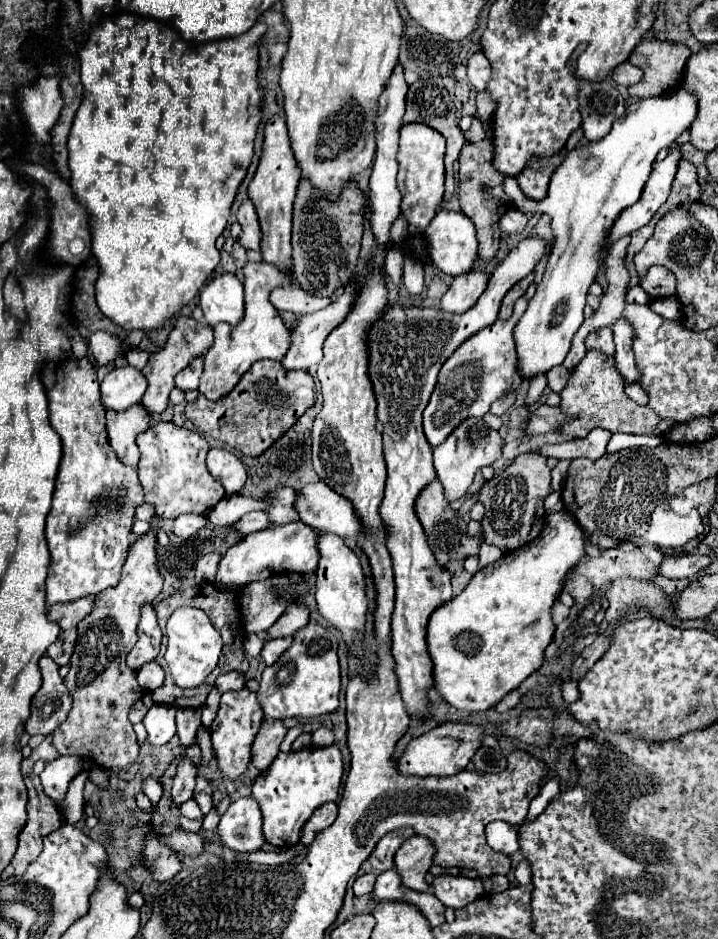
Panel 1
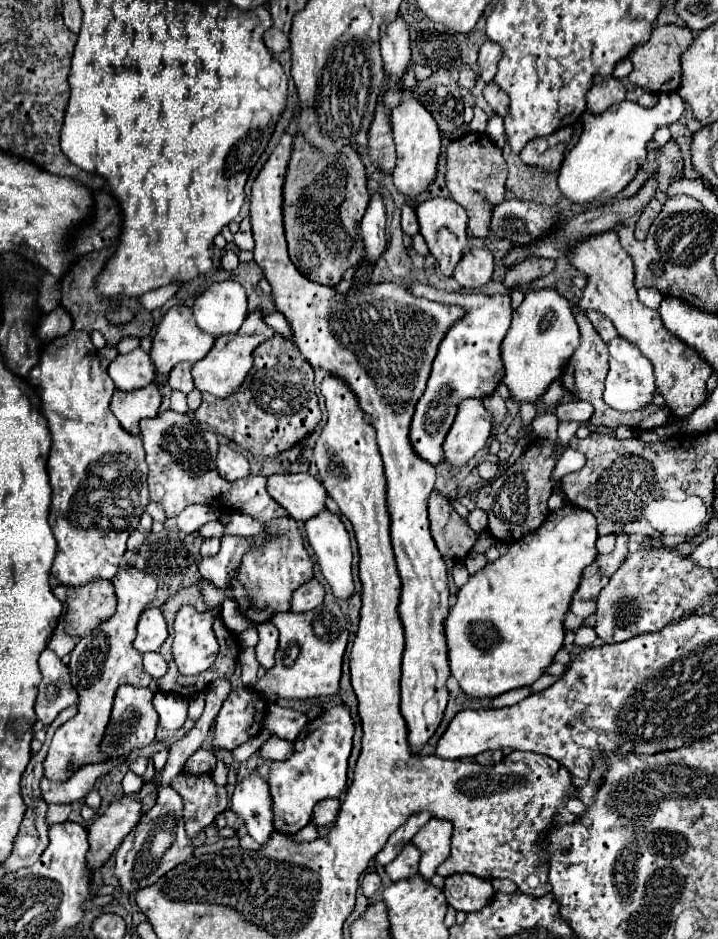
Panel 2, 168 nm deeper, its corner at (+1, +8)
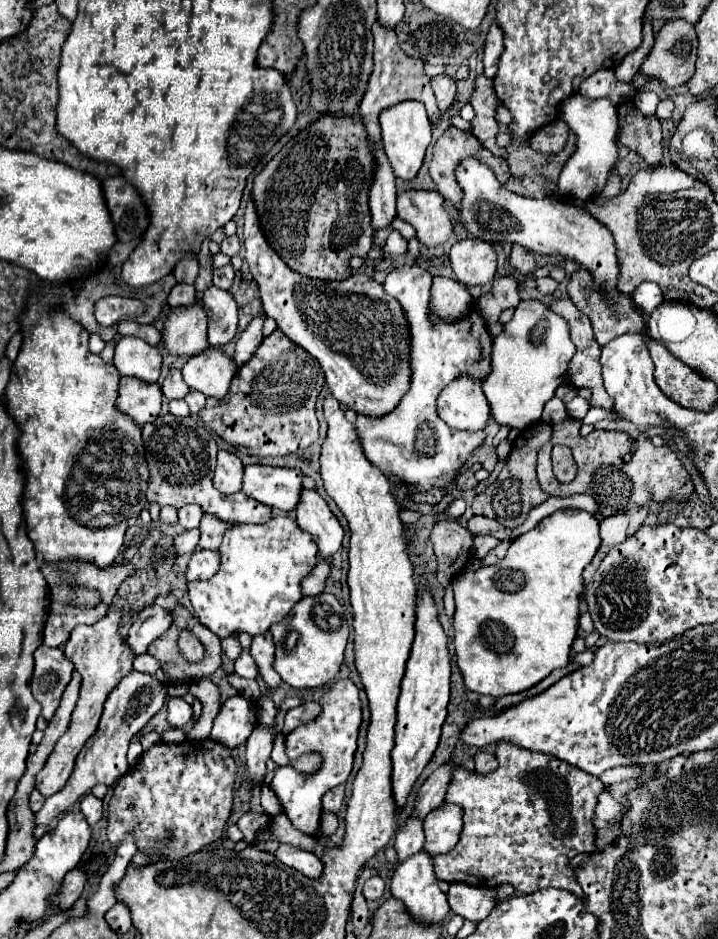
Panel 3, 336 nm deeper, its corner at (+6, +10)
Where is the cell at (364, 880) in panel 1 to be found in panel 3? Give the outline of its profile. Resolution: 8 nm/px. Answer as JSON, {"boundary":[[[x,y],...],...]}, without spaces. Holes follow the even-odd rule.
{"boundary":[[[380,876],[368,878],[364,884],[364,898],[366,900],[380,900],[384,894],[384,880]]]}

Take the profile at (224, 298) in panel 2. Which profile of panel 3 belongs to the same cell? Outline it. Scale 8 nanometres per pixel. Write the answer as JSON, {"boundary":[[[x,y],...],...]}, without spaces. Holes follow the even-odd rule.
{"boundary":[[[210,286],[202,302],[208,310],[208,342],[214,348],[226,346],[238,330],[238,306],[230,292],[224,292],[216,286]]]}

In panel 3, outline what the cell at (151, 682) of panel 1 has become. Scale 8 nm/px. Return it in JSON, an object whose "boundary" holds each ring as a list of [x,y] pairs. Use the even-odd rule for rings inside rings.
{"boundary":[[[140,654],[134,660],[134,670],[138,670],[138,672],[154,674],[158,668],[160,668],[160,662],[154,656],[150,656],[150,654]]]}

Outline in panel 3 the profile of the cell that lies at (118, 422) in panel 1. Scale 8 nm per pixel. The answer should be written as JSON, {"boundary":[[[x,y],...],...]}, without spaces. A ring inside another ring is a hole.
{"boundary":[[[122,376],[120,380],[120,396],[118,396],[118,408],[134,418],[138,426],[144,426],[152,422],[162,404],[162,390],[156,382],[140,382],[138,378]]]}

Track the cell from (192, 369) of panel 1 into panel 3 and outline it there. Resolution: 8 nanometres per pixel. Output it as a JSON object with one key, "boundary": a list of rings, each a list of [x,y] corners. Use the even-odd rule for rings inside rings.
{"boundary":[[[172,368],[168,372],[168,376],[162,382],[162,392],[168,400],[176,400],[176,398],[184,398],[188,394],[188,384],[182,380],[182,374],[178,368]]]}

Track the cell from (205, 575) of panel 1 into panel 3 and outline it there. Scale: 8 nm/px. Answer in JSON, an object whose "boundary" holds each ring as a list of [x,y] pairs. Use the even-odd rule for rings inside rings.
{"boundary":[[[204,514],[202,522],[200,522],[202,536],[200,536],[198,546],[204,548],[204,550],[218,550],[218,546],[222,542],[222,536],[224,536],[226,530],[228,530],[228,524],[226,522],[218,520],[212,514]]]}

